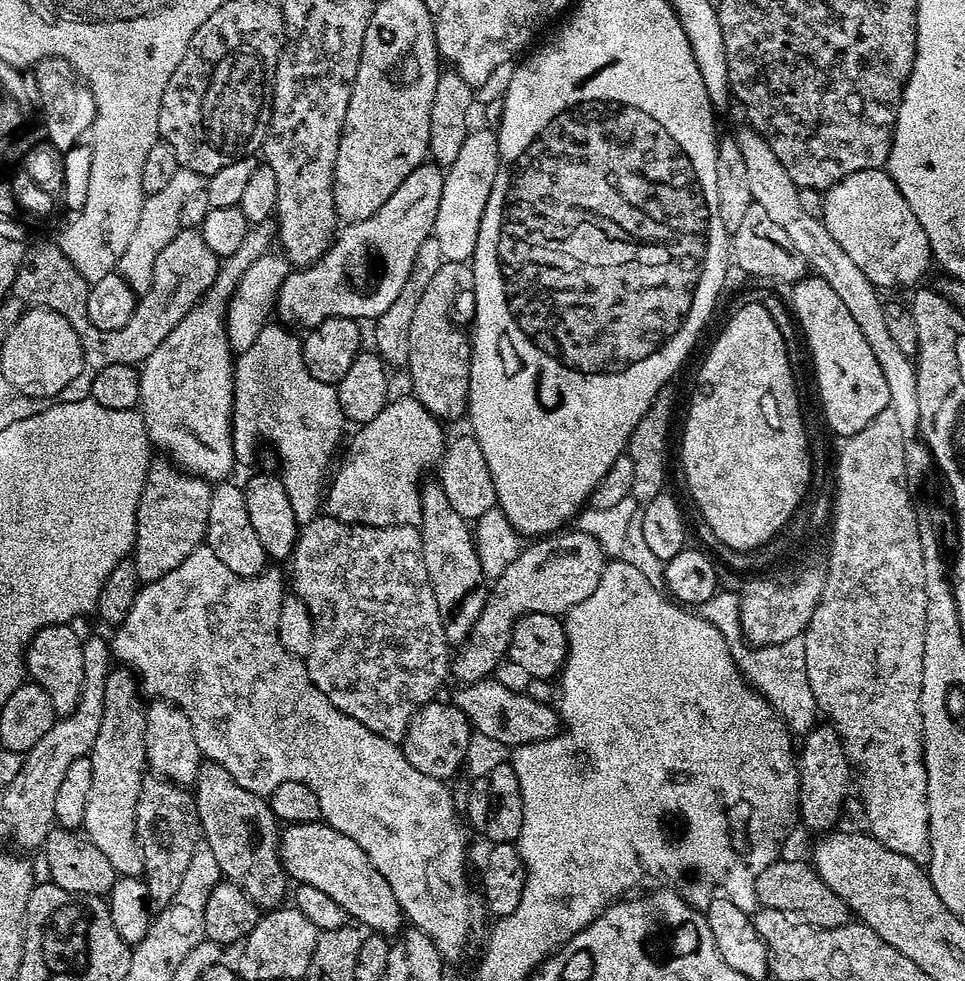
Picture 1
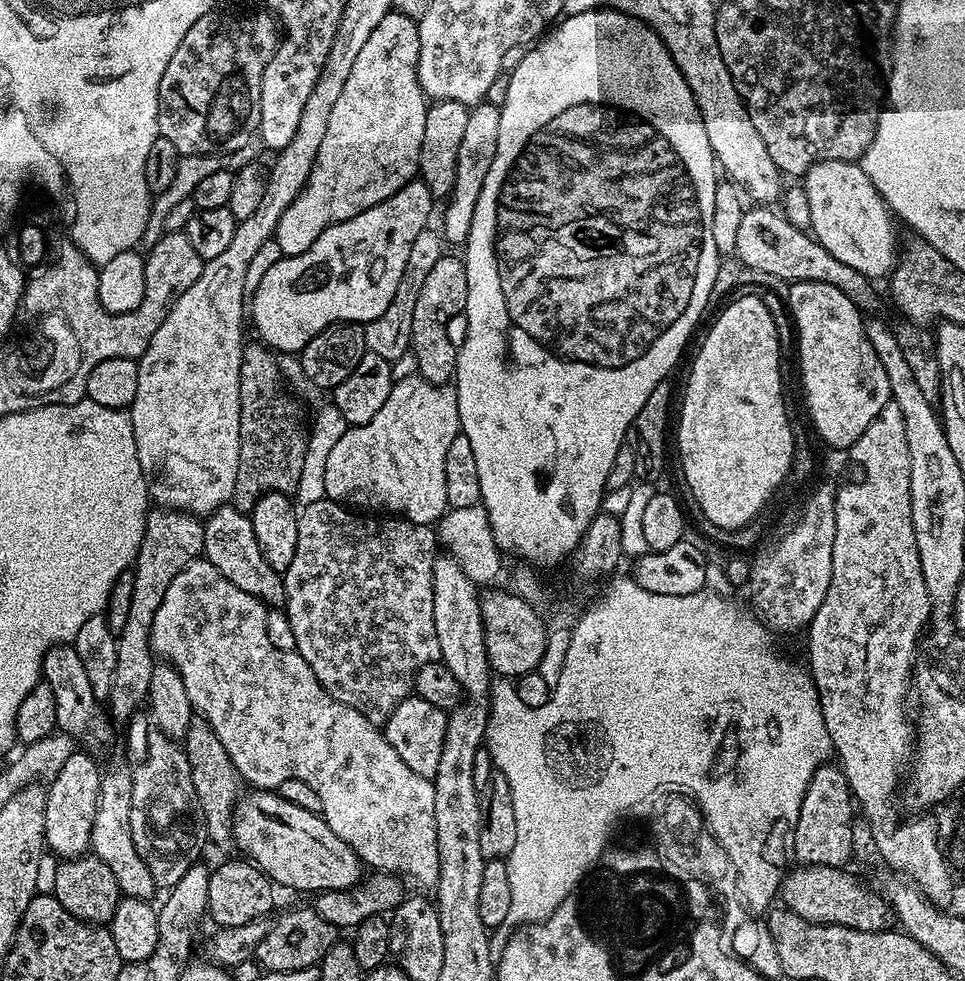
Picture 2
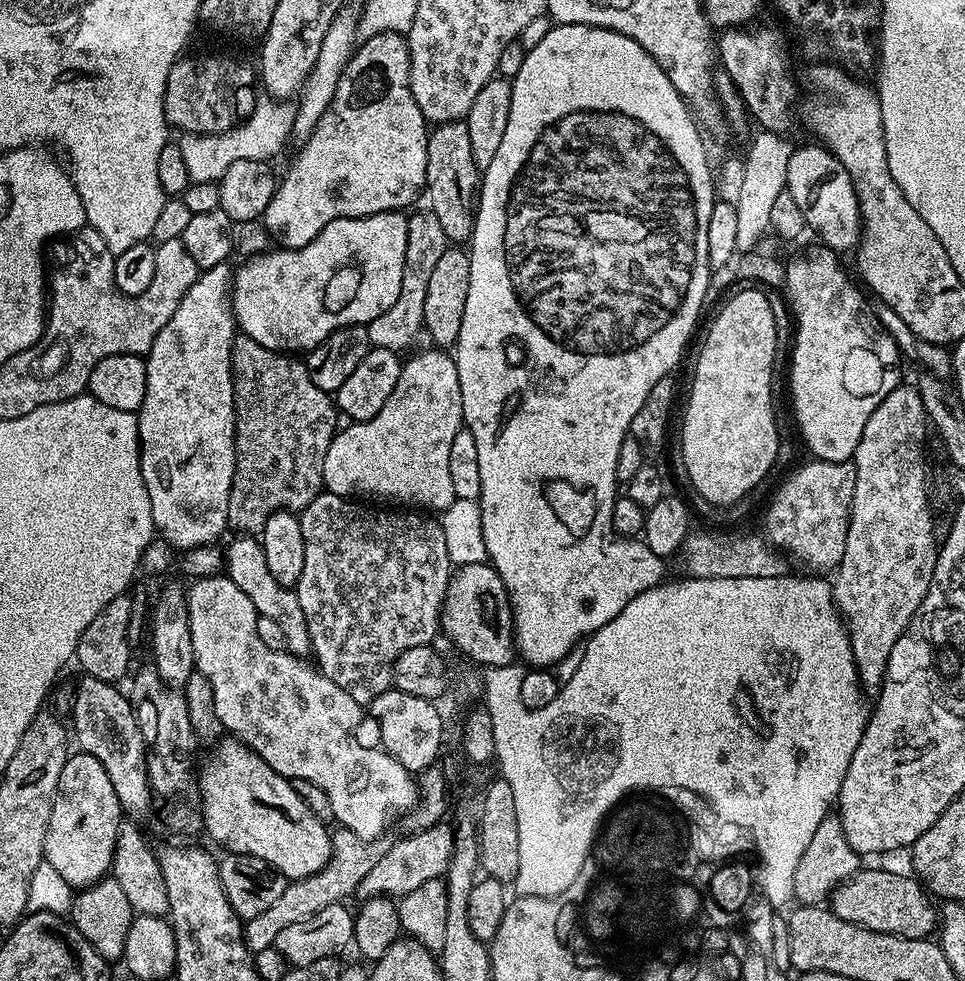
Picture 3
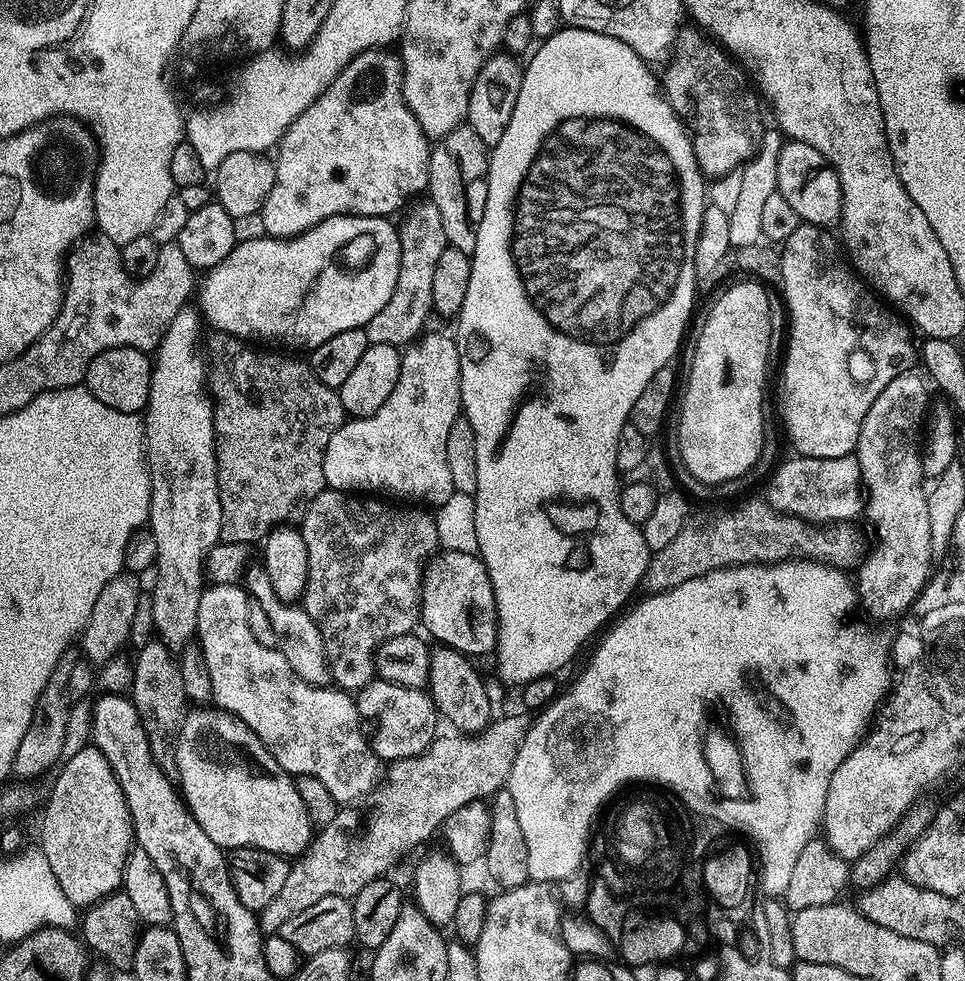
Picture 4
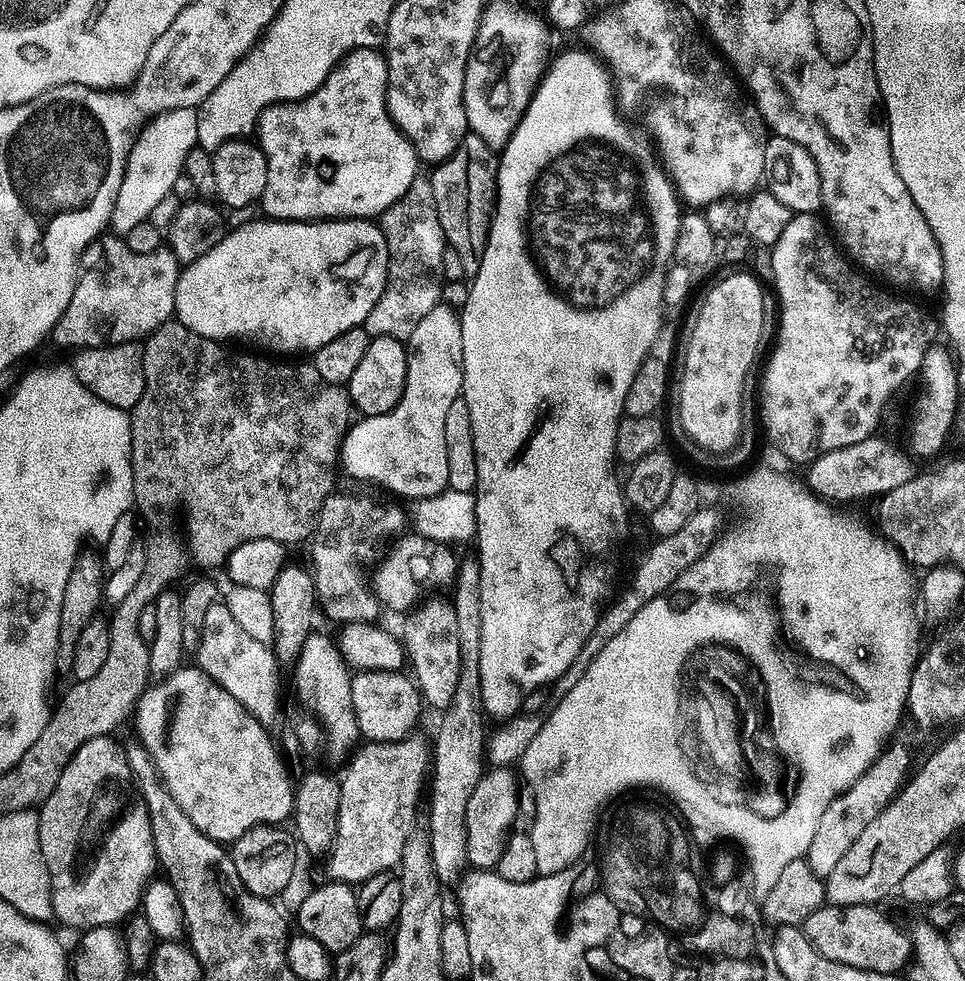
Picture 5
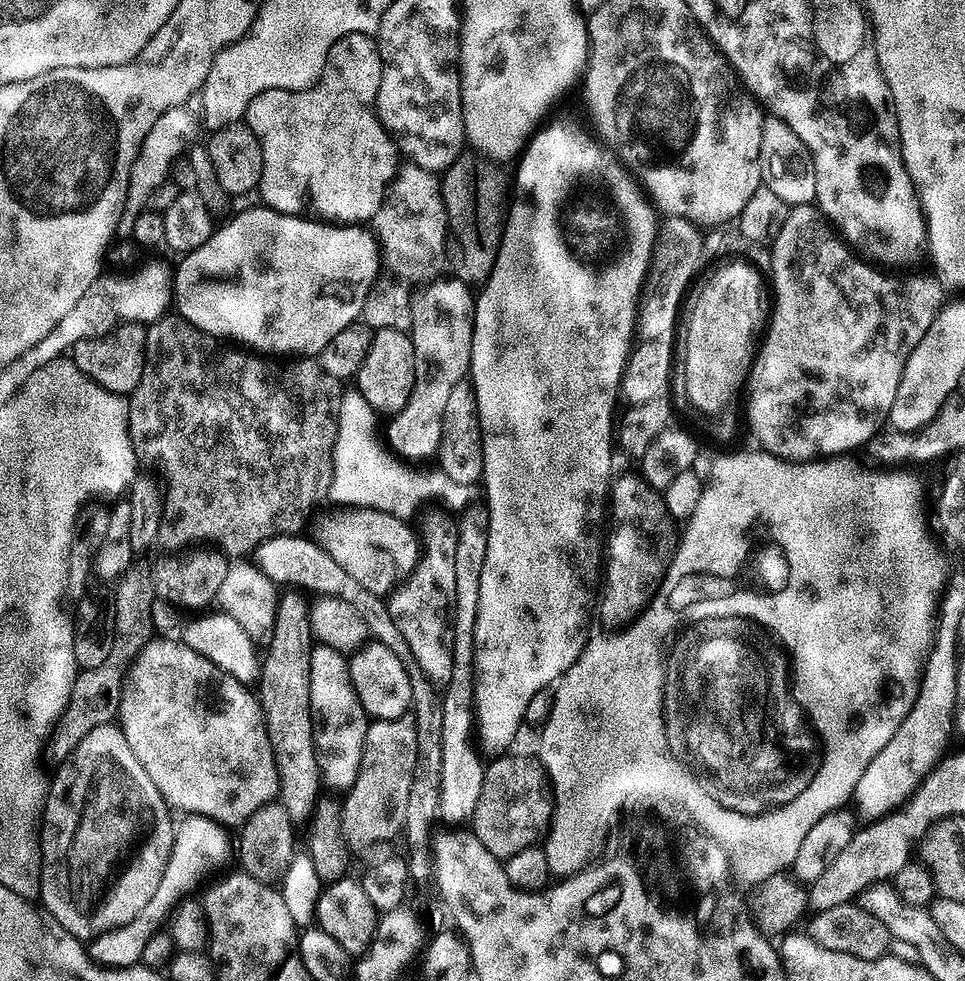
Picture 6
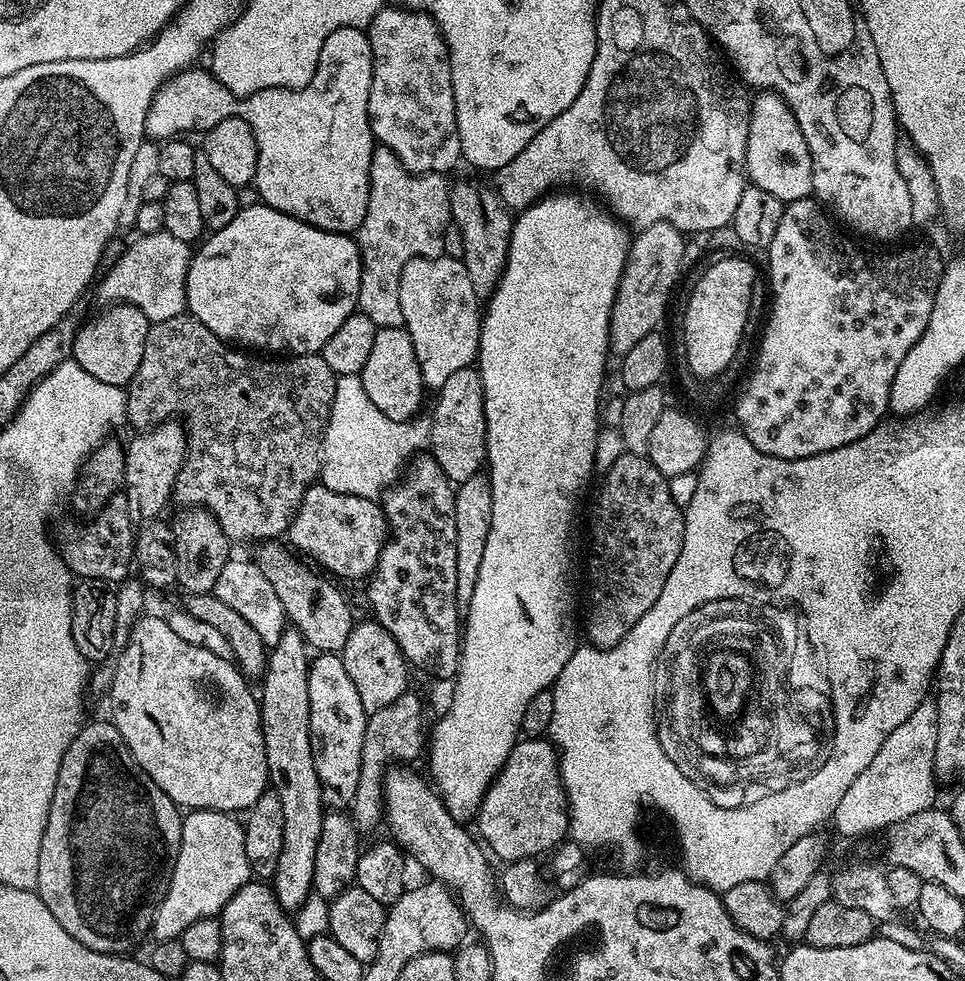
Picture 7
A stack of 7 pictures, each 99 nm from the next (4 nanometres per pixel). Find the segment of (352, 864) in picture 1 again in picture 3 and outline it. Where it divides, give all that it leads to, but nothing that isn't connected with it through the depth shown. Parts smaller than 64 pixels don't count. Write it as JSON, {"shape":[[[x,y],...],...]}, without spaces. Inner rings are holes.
{"shape":[[[228,734],[223,738],[215,741],[213,750],[208,761],[204,765],[199,765],[198,768],[198,783],[200,785],[200,801],[202,802],[202,810],[204,811],[204,826],[206,829],[206,836],[209,836],[216,844],[221,844],[224,850],[228,852],[237,852],[238,854],[250,854],[254,858],[262,858],[262,862],[266,862],[274,870],[278,870],[288,881],[301,880],[310,874],[314,874],[318,870],[322,870],[327,866],[329,860],[333,859],[334,853],[332,850],[333,837],[328,836],[325,821],[317,818],[310,810],[310,806],[300,795],[294,790],[292,781],[288,777],[278,774],[278,770],[271,768],[266,761],[254,750],[250,750],[243,742],[237,740],[235,736]]]}

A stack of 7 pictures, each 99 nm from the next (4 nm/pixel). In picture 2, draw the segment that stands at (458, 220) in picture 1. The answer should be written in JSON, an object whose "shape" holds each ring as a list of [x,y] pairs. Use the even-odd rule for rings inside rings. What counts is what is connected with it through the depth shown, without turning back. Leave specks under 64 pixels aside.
{"shape":[[[492,102],[477,104],[469,111],[466,118],[466,130],[462,134],[462,143],[458,145],[458,174],[454,176],[454,190],[448,204],[444,208],[444,228],[442,236],[449,245],[463,245],[470,234],[470,222],[474,222],[474,206],[478,202],[478,194],[482,194],[482,182],[486,182],[486,174],[490,174],[490,166],[494,163],[494,154],[498,154],[498,122],[500,109]]]}

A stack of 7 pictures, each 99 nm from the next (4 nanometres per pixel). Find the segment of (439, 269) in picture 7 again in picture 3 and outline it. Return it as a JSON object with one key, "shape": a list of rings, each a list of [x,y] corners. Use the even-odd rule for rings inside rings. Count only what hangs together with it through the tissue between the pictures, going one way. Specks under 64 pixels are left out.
{"shape":[[[432,350],[436,352],[420,352],[417,356],[412,356],[409,360],[405,359],[400,366],[398,374],[398,382],[394,386],[394,394],[390,394],[390,398],[386,398],[386,406],[382,406],[382,410],[378,410],[378,414],[374,414],[374,418],[362,420],[359,422],[349,423],[349,428],[341,427],[337,431],[336,436],[330,442],[330,446],[326,450],[326,458],[324,459],[324,488],[329,492],[346,496],[355,497],[355,492],[376,492],[377,501],[388,502],[384,500],[393,500],[393,505],[407,506],[412,510],[432,510],[428,508],[436,508],[435,510],[443,510],[452,505],[456,499],[454,494],[454,482],[450,482],[450,445],[454,443],[454,434],[462,431],[464,423],[464,411],[462,410],[462,386],[458,382],[458,366],[455,359],[447,351]]]}

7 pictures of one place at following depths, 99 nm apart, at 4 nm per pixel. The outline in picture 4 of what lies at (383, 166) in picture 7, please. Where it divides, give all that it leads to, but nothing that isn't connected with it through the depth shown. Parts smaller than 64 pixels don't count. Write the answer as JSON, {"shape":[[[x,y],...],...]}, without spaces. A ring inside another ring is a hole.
{"shape":[[[420,198],[400,218],[398,282],[394,282],[394,294],[390,294],[390,302],[386,302],[386,306],[382,306],[382,310],[378,310],[378,314],[374,314],[374,318],[370,318],[370,322],[363,327],[369,344],[407,346],[425,331],[424,323],[427,322],[428,315],[433,315],[434,312],[434,269],[442,250],[449,247],[446,230],[442,230],[442,217],[431,198]]]}

